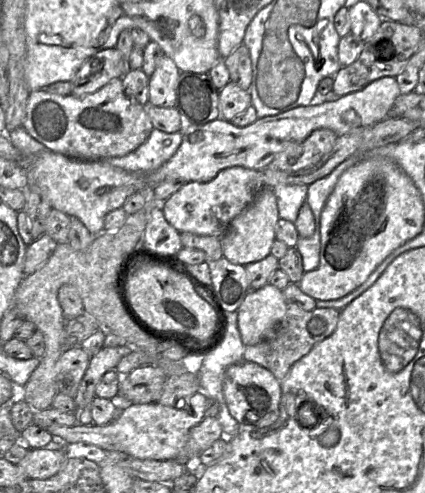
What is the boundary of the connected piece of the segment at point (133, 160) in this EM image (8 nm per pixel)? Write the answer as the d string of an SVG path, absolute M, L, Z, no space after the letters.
M154 128L143 144L125 156L87 161L105 161L112 166L131 172L152 172L176 153L182 139L181 131L165 133Z

